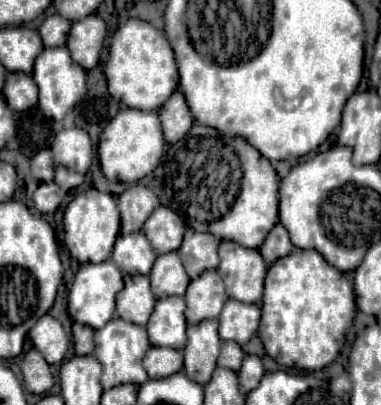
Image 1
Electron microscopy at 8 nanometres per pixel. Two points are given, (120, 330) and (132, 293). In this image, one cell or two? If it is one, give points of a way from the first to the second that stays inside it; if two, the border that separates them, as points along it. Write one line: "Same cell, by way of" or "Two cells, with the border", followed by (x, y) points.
Two cells, with the border (116, 315), (118, 317), (121, 317), (122, 319), (125, 319), (126, 321), (130, 321), (130, 323), (146, 326)

